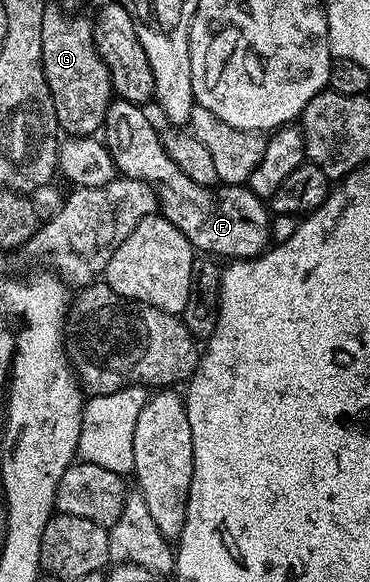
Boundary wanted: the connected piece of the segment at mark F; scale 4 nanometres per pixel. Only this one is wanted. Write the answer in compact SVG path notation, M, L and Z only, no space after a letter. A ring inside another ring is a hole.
M111 99L104 125L104 143L110 149L122 176L144 182L158 197L160 215L199 253L209 254L214 258L230 260L251 260L260 256L271 243L271 213L267 205L249 186L241 184L222 184L215 188L205 188L176 166L168 158L162 145L160 132L154 129L152 121L146 117L147 109L141 104L127 100Z

